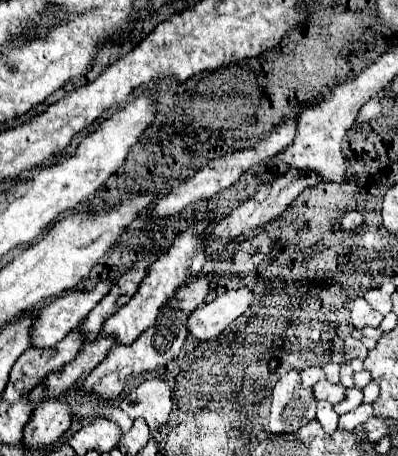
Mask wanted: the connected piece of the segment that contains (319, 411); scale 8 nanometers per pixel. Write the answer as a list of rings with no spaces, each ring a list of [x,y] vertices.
[[[319,401],[316,409],[316,419],[328,434],[334,433],[338,427],[339,415],[327,401]]]

